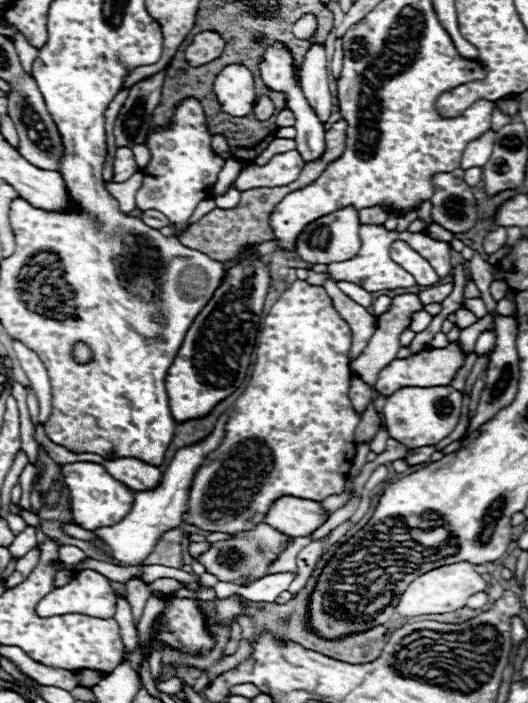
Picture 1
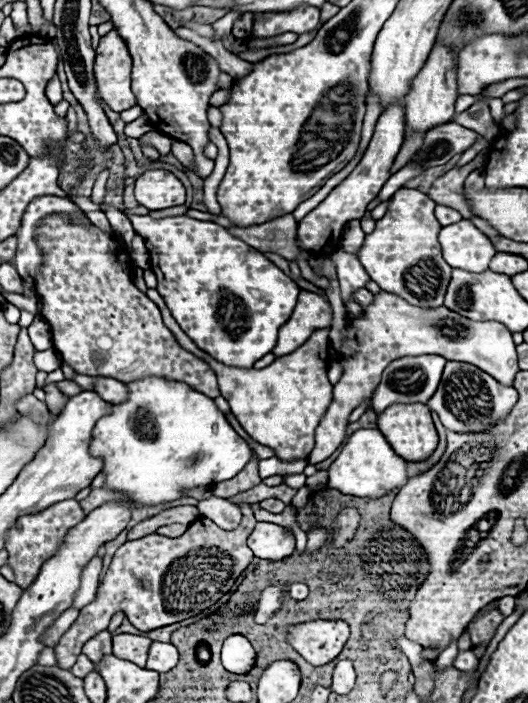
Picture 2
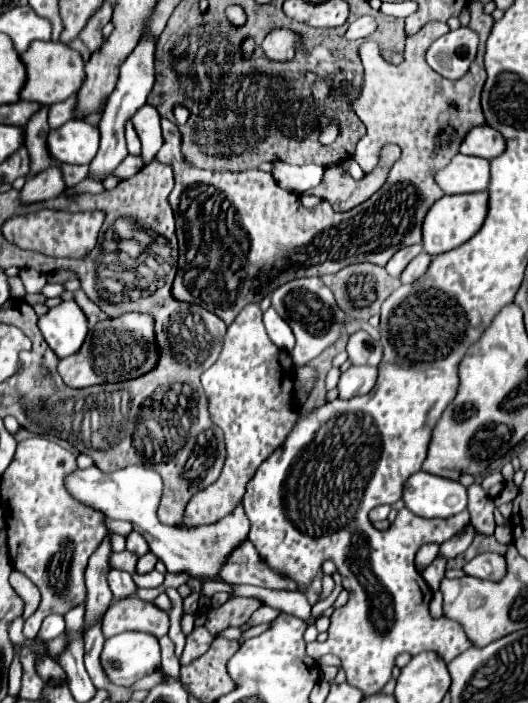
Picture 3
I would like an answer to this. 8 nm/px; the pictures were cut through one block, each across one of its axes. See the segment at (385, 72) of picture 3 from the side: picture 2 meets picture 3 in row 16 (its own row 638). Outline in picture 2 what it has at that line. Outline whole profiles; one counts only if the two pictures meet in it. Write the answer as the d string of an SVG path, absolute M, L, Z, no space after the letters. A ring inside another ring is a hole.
M490 610L486 614L482 614L472 626L470 626L470 636L472 636L472 646L480 646L480 644L488 644L494 634L496 628L504 622L504 616L500 614L500 610Z

